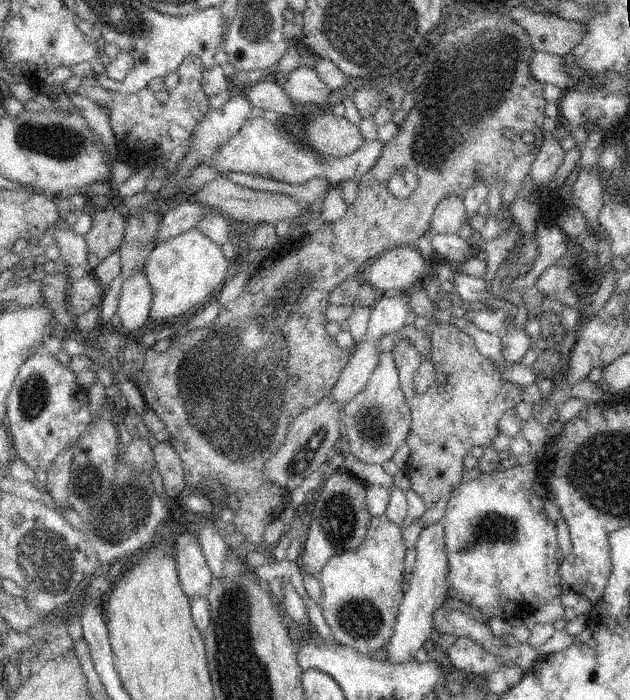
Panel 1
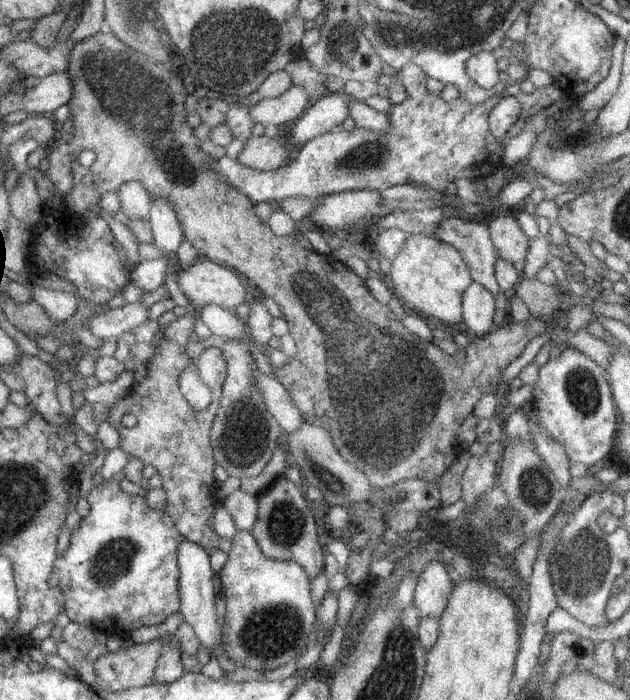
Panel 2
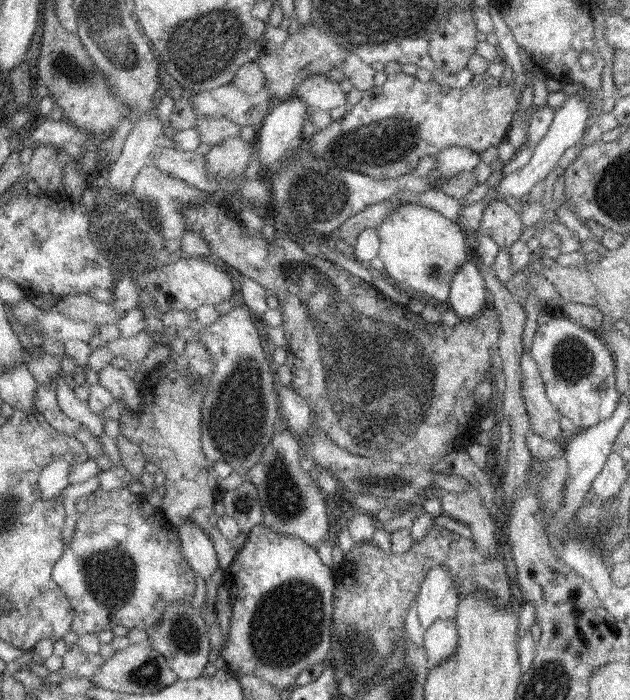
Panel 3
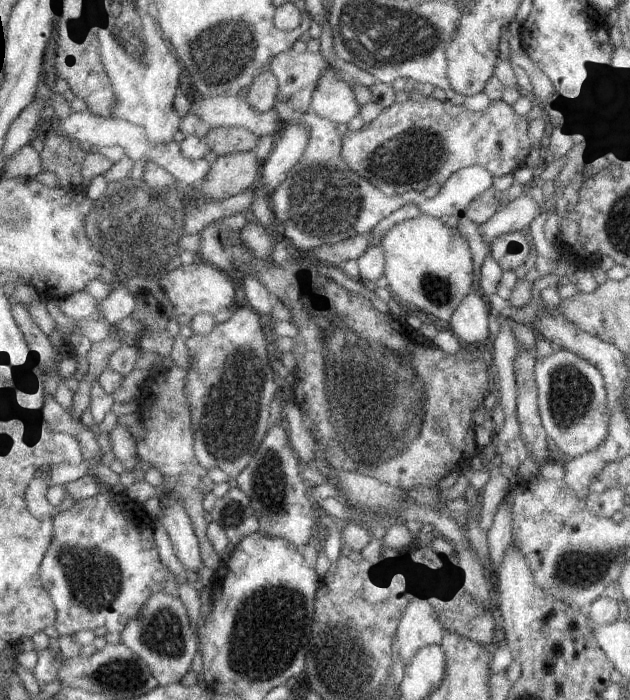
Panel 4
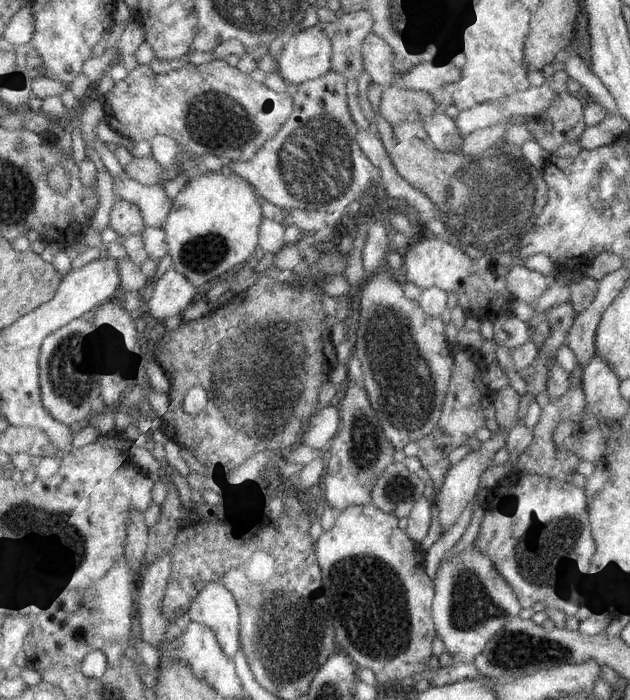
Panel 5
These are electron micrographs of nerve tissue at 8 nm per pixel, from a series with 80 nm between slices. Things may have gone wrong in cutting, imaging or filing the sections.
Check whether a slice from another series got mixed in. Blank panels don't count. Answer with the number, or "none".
none

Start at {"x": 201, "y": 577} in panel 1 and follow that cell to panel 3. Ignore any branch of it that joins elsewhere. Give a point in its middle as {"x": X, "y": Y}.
{"x": 437, "y": 599}

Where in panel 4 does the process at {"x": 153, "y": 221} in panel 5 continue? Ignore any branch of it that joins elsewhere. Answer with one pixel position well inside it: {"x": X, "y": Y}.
{"x": 517, "y": 214}

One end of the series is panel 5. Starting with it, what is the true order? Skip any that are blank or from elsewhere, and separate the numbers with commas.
5, 4, 3, 2, 1

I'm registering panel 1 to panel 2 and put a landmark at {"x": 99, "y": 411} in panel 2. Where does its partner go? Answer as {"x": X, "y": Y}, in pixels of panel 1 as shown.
{"x": 522, "y": 390}

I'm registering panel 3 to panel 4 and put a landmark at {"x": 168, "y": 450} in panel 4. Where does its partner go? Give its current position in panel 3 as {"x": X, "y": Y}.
{"x": 172, "y": 448}

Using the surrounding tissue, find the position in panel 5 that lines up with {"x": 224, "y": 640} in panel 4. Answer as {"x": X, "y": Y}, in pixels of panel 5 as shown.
{"x": 409, "y": 614}

